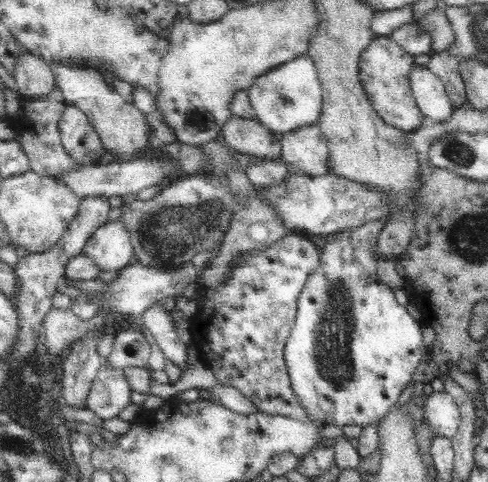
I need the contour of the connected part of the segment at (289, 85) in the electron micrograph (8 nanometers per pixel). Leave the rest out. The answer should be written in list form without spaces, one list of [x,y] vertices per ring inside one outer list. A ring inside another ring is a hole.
[[[306,53],[289,62],[274,66],[253,79],[247,89],[255,117],[269,130],[283,135],[319,121],[323,106],[321,85],[313,59]]]

